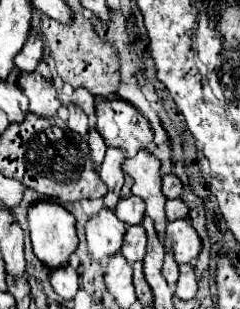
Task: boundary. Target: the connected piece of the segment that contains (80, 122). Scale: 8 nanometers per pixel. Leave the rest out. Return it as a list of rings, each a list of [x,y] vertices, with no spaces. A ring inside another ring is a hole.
[[[71,105],[67,125],[69,125],[69,129],[71,129],[73,133],[81,135],[83,139],[87,137],[87,131],[89,131],[89,127],[87,127],[87,115],[85,115],[77,105]]]

